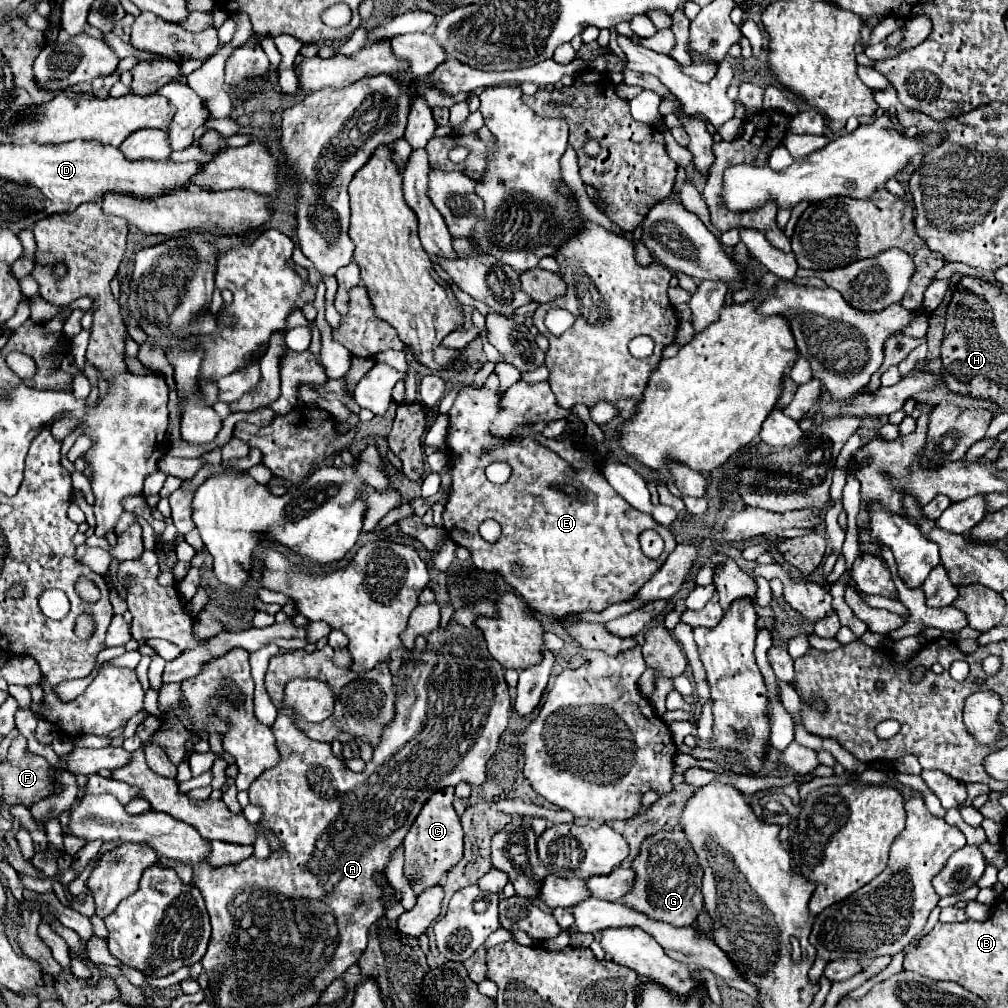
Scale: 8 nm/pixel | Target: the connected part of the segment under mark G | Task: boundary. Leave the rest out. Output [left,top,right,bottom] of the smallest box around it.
[620,830,702,926]

